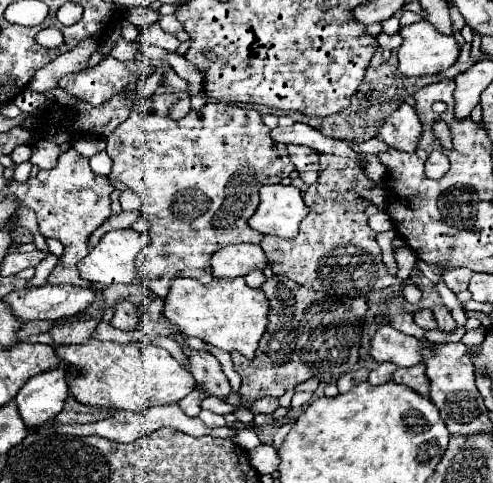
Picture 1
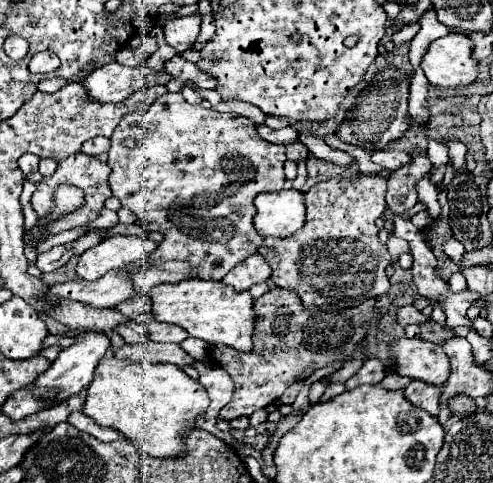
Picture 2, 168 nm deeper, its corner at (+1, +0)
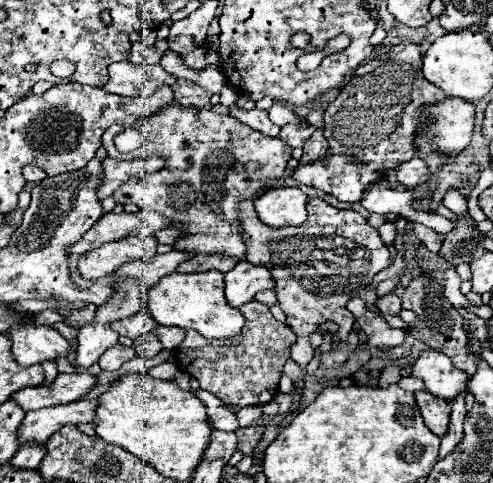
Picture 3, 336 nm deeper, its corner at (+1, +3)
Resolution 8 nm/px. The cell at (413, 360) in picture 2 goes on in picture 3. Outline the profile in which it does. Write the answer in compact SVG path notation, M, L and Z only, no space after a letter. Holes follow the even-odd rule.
M436 350L422 352L422 356L412 366L412 376L422 378L430 394L448 402L452 402L456 394L468 392L468 374L456 370L450 358Z

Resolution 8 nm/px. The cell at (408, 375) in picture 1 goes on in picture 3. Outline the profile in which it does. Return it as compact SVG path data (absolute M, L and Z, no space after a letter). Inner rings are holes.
M426 390L416 392L416 402L422 410L424 424L438 436L442 438L448 432L448 422L450 422L450 404L444 402L442 398L436 398L434 394L428 394Z

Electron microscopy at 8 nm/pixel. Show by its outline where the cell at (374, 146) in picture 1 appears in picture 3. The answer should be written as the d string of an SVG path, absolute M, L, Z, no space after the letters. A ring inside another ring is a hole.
M412 158L404 164L400 164L396 168L396 174L398 174L398 182L404 184L406 188L416 188L416 186L426 184L430 180L428 166L422 158Z

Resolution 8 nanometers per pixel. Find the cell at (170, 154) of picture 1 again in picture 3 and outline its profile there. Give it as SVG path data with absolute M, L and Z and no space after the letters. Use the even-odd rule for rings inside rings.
M170 104L166 108L160 110L160 114L156 116L148 116L142 118L136 128L142 132L144 136L144 144L142 147L133 151L133 156L122 154L116 150L114 146L114 136L120 134L124 130L124 126L114 124L110 126L104 136L102 136L102 146L106 148L108 157L120 158L120 160L132 160L134 158L144 158L144 156L152 156L152 154L162 154L166 156L166 168L162 168L156 174L148 174L148 176L134 176L130 178L124 186L120 186L114 192L114 200L118 204L136 204L140 210L154 210L160 212L166 218L172 218L178 222L180 230L188 230L192 232L192 236L184 236L174 248L178 250L186 250L192 254L228 254L234 256L236 260L244 260L246 256L246 244L240 236L240 226L236 220L236 212L222 212L222 202L230 196L230 194L238 194L238 204L254 194L262 194L270 182L282 178L288 160L292 158L292 148L282 142L280 138L268 138L248 126L244 126L240 120L236 120L234 116L222 116L222 114L214 114L210 110L198 110L198 108L180 108L176 104Z

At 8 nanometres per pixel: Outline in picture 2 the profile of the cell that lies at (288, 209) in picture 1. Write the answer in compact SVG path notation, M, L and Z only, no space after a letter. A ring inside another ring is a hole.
M280 189L274 193L260 193L254 201L256 205L256 217L254 227L262 237L290 237L298 229L304 227L306 213L304 213L304 193L296 189Z

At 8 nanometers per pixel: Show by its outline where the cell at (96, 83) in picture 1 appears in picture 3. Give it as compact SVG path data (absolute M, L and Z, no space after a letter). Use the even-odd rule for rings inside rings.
M116 62L108 68L110 80L104 84L106 92L118 96L150 96L160 86L172 86L176 76L168 74L160 64L132 64L132 62Z

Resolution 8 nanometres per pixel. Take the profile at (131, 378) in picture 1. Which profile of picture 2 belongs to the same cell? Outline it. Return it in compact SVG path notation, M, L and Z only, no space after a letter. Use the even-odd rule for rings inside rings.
M102 357L94 381L86 389L82 413L104 427L114 427L130 439L140 455L146 457L178 457L184 445L178 439L180 431L192 429L196 417L210 403L206 389L190 379L180 367L168 363L134 363L118 357Z

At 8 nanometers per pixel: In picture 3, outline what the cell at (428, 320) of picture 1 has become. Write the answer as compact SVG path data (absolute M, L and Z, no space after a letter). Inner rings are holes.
M390 292L390 294L386 294L386 296L380 296L380 298L376 298L376 308L382 312L382 314L400 314L400 298L394 294L394 292Z

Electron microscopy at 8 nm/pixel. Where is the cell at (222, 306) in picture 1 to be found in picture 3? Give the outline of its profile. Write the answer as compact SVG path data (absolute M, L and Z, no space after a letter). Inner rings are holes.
M218 270L194 274L168 274L148 290L146 306L158 324L178 326L184 330L192 328L204 338L234 338L244 326L242 312L232 308L224 298L224 274Z

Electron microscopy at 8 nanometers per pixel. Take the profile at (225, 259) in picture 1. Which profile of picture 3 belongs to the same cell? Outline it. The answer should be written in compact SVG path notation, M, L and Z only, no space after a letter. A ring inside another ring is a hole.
M248 260L240 262L240 266L236 266L226 274L226 300L234 308L252 302L260 290L272 290L272 288L274 280L268 268L254 266Z

